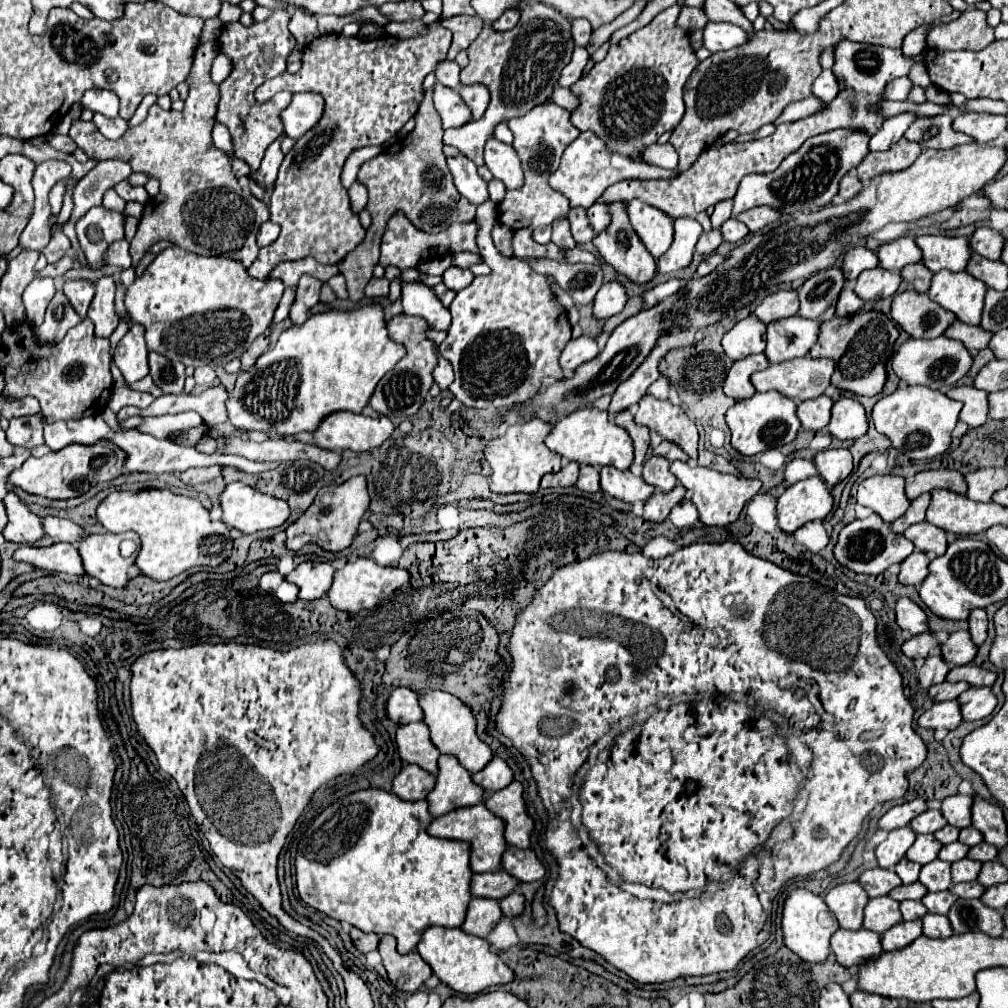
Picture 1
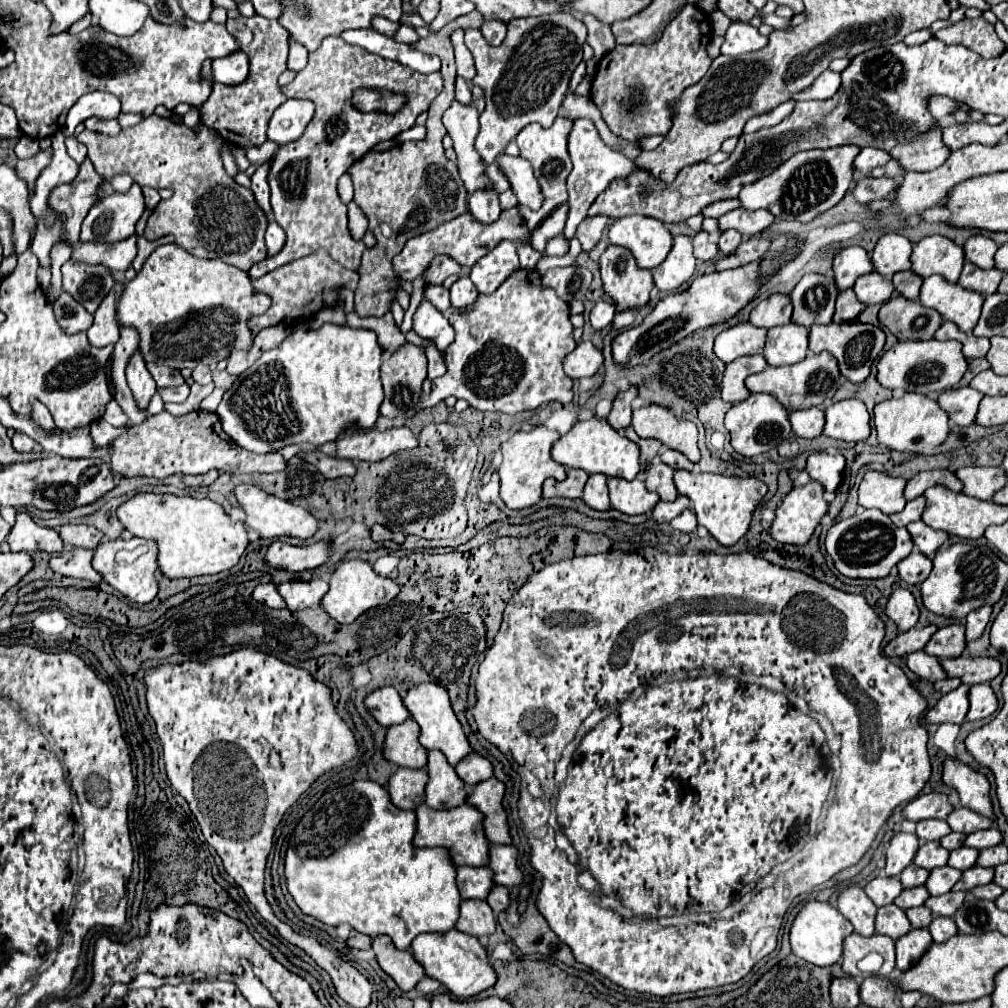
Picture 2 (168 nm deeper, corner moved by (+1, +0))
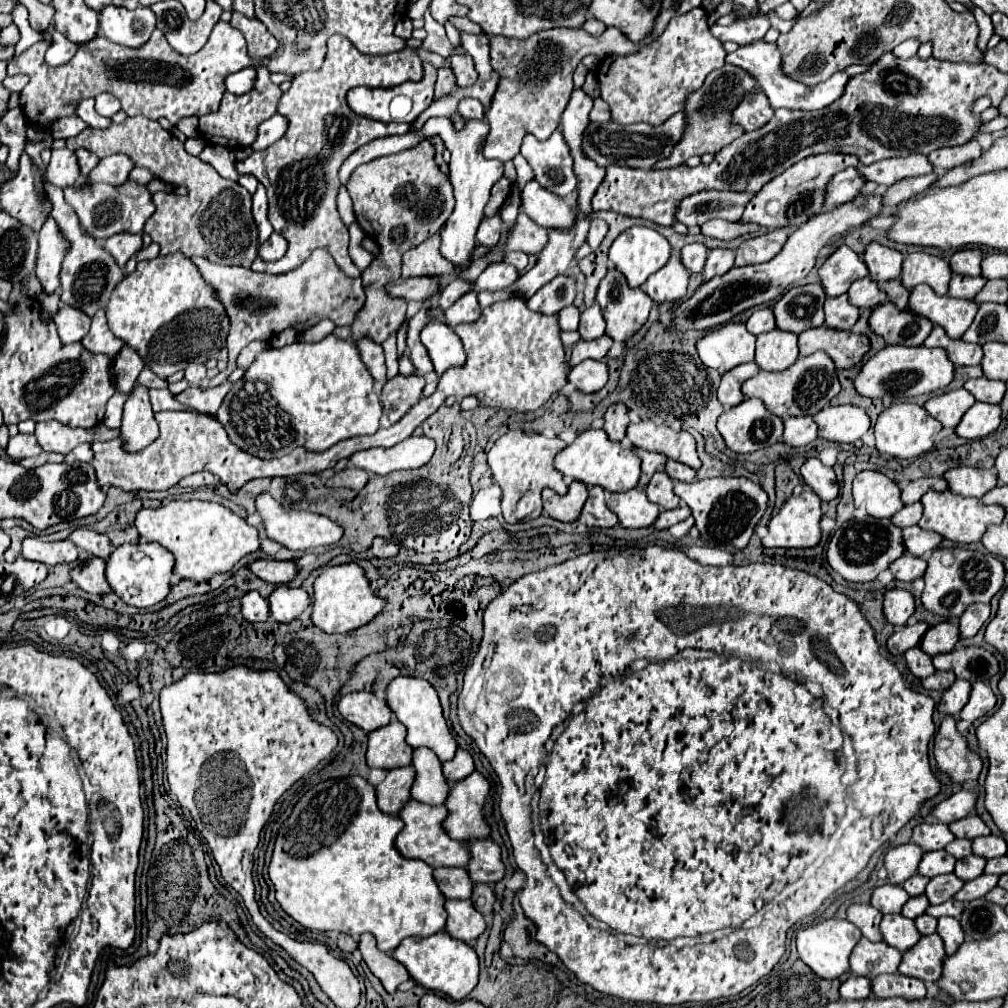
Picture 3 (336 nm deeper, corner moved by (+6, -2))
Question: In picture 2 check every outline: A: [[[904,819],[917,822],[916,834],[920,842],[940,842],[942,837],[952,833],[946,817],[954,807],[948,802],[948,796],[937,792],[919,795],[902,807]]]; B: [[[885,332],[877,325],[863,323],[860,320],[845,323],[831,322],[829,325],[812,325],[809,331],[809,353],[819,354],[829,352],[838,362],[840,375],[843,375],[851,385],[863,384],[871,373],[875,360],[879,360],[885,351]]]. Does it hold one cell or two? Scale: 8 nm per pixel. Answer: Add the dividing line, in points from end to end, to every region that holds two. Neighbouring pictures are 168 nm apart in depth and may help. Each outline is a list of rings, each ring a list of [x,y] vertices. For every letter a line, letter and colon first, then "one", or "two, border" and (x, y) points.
A: two, border (945, 820), (932, 817), (924, 818), (917, 822)
B: one

